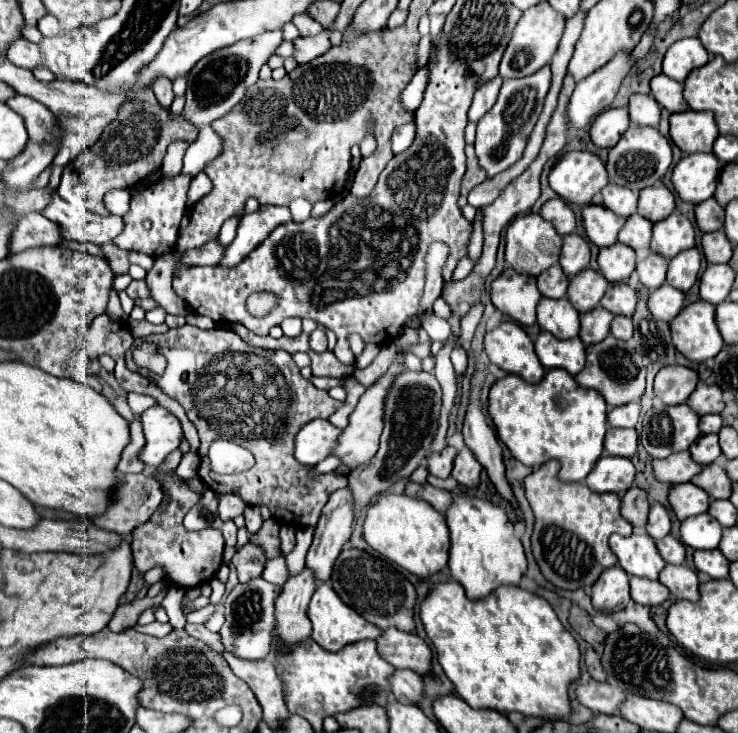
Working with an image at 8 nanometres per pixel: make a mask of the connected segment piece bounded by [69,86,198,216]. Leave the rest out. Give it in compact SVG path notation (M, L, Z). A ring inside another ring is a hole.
M150 86L136 88L120 106L118 116L100 134L98 142L70 162L86 188L86 208L100 216L110 216L104 206L104 194L110 190L126 190L144 182L152 172L162 168L168 144L182 140L192 144L198 138L198 128L182 116L174 116L170 108L160 106ZM138 98L142 100L140 104Z

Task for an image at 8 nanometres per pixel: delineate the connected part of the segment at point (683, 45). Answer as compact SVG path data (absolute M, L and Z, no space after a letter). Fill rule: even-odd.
M682 38L674 42L664 56L664 74L676 82L684 82L686 76L708 62L708 52L698 38Z

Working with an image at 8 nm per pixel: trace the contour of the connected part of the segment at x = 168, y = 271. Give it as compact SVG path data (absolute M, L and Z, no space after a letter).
M170 252L168 256L160 256L154 260L154 266L146 274L146 284L150 290L150 298L158 302L168 314L186 316L188 306L174 294L172 290L172 270L178 260L178 252Z

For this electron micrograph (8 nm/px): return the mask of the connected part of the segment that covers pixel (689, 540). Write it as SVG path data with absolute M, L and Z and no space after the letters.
M706 514L694 516L694 518L686 518L680 526L680 534L682 534L682 542L686 546L692 548L700 548L700 550L714 550L720 544L722 538L722 526L716 522L716 518Z

